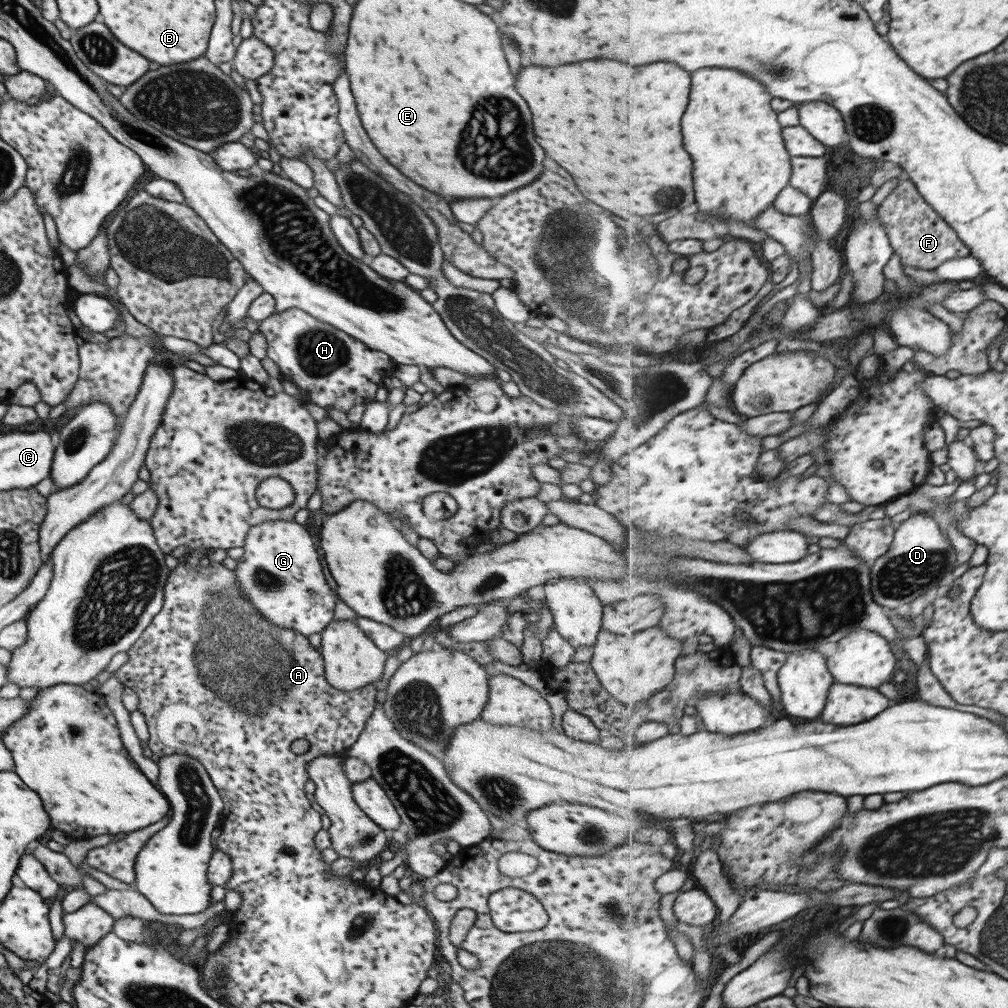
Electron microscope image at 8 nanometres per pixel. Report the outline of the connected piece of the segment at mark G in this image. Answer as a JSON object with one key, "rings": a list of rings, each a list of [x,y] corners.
{"rings":[[[267,521],[250,526],[243,543],[243,554],[235,560],[234,581],[267,621],[306,637],[329,624],[336,592],[329,588],[312,536],[295,521]]]}

